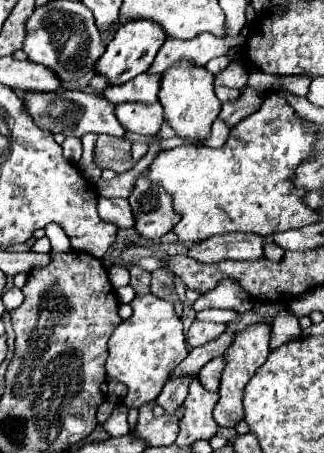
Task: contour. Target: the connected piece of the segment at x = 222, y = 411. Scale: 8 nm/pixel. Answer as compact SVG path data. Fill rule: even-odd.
M252 323L246 329L236 331L232 345L224 351L222 357L226 361L226 367L224 367L222 383L220 383L220 401L214 407L214 419L218 425L234 427L238 421L242 421L242 415L244 415L244 411L242 411L242 389L250 381L250 377L256 373L256 369L266 361L266 357L270 353L270 347L268 347L270 331L272 331L272 325L268 325L268 323Z

